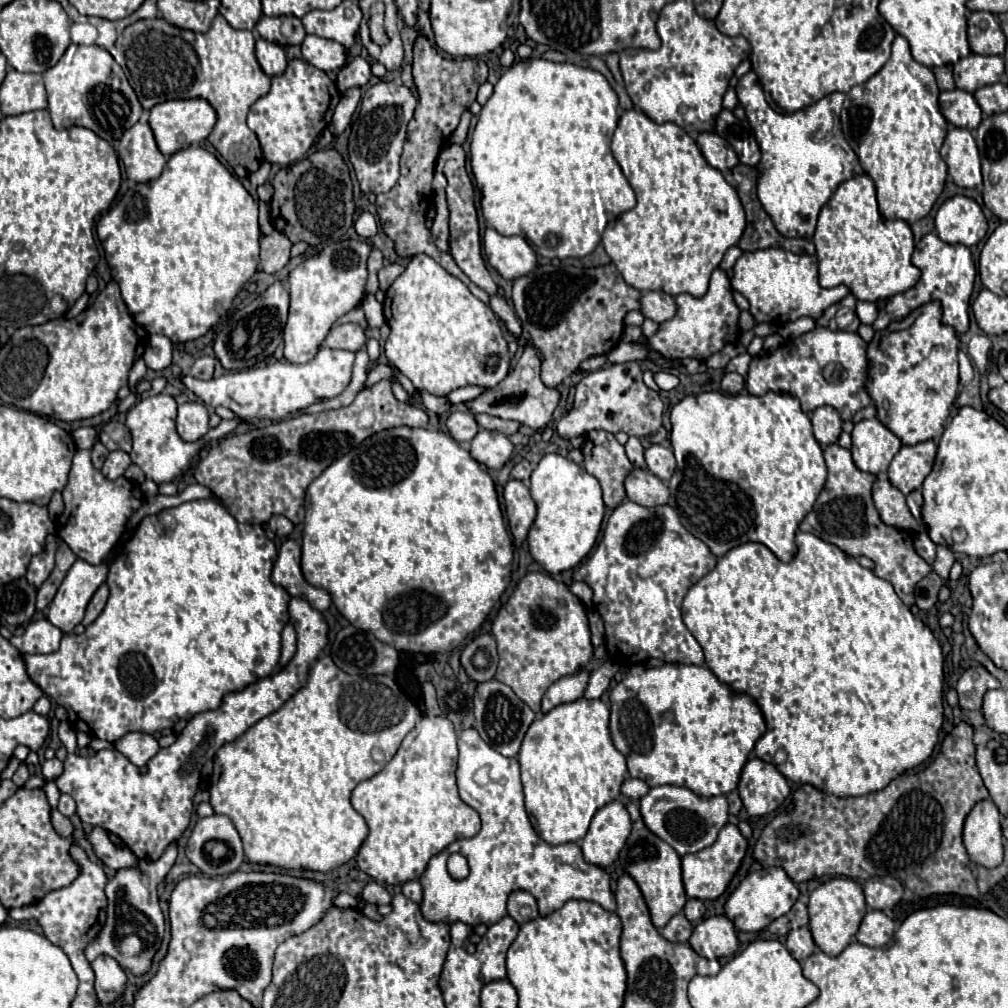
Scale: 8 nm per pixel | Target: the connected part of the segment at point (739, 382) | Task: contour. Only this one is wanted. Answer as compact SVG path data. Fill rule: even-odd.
M735 372L725 374L721 378L721 392L725 392L725 394L739 394L743 388L745 388L745 380L743 380L743 376L739 376Z

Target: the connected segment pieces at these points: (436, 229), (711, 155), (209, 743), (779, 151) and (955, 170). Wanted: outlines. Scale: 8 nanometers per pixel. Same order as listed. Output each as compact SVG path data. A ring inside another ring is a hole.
M435 182L435 206L437 206L437 216L435 216L433 226L431 226L431 236L435 238L435 244L439 250L449 252L449 242L447 242L449 240L449 228L447 228L449 210L447 210L443 182Z
M701 132L697 136L697 144L705 160L721 172L730 170L739 164L739 158L734 149L715 132Z
M291 598L289 600L289 614L291 614L291 624L295 626L295 632L297 632L297 654L295 654L295 658L285 668L279 668L271 676L267 676L263 680L257 680L255 684L247 686L245 690L227 694L223 698L223 706L219 710L201 712L201 714L193 716L189 720L189 724L183 728L181 736L175 740L175 744L171 744L167 748L161 748L147 762L147 772L145 774L127 756L121 756L121 752L117 752L117 750L99 750L97 754L87 756L87 758L77 756L77 754L69 754L67 760L65 760L65 770L55 780L55 784L57 784L57 788L61 792L67 792L69 796L73 796L73 800L77 802L79 818L83 822L99 826L99 828L103 828L107 832L119 834L119 838L127 844L127 848L137 858L141 858L141 860L159 860L161 854L165 852L165 848L169 844L177 842L183 836L183 832L189 828L189 822L191 822L191 816L193 816L193 796L195 796L195 792L199 788L203 764L207 760L211 760L215 756L215 752L223 744L237 740L241 734L245 734L261 718L265 718L271 712L279 710L283 706L283 702L289 700L307 682L309 664L325 648L325 644L327 644L327 622L321 616L321 612L311 608L307 600Z
M753 70L739 78L735 90L763 154L755 168L759 172L757 192L765 212L781 236L813 238L823 204L827 204L841 182L863 172L857 154L835 128L840 124L845 94L833 92L797 112L777 114L765 102L761 82Z
M951 128L941 148L950 179L961 188L977 188L983 184L981 164L975 138L965 128Z

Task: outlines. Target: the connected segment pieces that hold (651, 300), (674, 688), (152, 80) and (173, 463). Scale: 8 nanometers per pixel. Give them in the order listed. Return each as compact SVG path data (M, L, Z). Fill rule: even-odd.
M643 292L641 294L641 314L657 324L671 320L677 312L673 296L665 292Z
M663 664L659 668L645 668L639 674L627 674L609 694L611 698L611 736L613 736L613 744L615 748L627 758L627 768L631 778L639 778L643 780L647 786L661 786L661 784L677 784L677 786L685 786L691 792L695 792L701 798L711 798L711 796L725 796L729 792L733 792L739 784L739 776L743 766L749 760L751 750L755 748L755 742L765 734L765 720L763 714L759 710L759 706L755 704L753 698L745 696L745 694L733 694L731 688L727 684L721 684L717 680L717 676L707 668L707 666L687 666L687 664Z
M161 16L155 20L139 20L123 30L123 34L117 38L117 54L115 60L123 68L131 88L135 90L141 106L145 110L153 108L155 104L161 104L165 100L187 100L187 98L203 98L207 100L215 112L217 112L217 124L211 132L209 142L213 148L227 160L229 166L241 164L249 172L255 172L261 166L263 154L257 142L257 136L247 128L245 118L253 102L257 102L261 96L265 96L271 88L271 78L261 70L257 58L255 58L255 36L249 30L235 30L229 26L229 22L223 16L217 16L213 20L213 26L205 34L197 34L193 30L177 28L169 22L165 22Z
M157 394L157 396L149 396L141 402L137 402L129 412L127 412L127 428L131 430L131 438L133 438L133 450L131 450L131 460L133 464L137 464L145 476L157 484L161 482L171 482L175 480L183 468L189 466L189 460L211 440L219 440L227 434L231 434L243 420L241 418L231 418L231 420L221 420L221 424L217 428L211 428L207 432L207 438L201 438L195 444L187 444L179 438L179 434L175 432L175 418L177 418L177 402L167 396L167 394Z

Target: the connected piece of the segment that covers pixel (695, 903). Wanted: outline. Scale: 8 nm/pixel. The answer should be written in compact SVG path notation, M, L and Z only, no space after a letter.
M687 900L687 904L685 904L685 910L683 910L683 914L687 916L687 920L691 920L691 922L697 922L697 920L701 920L701 916L703 916L703 912L705 912L705 906L703 906L703 902L701 900Z

